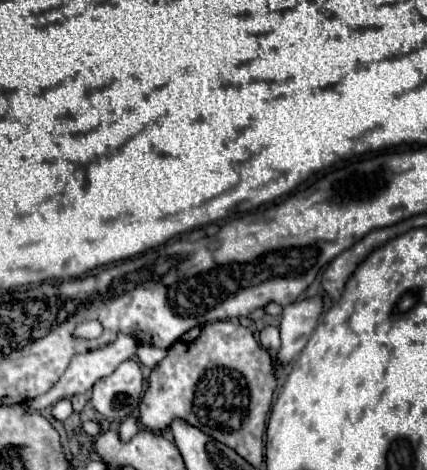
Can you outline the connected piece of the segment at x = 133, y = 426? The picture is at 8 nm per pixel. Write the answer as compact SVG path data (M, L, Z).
M127 417L127 419L121 423L121 427L119 427L121 441L129 441L137 431L139 431L139 427L137 427L137 419L135 419L135 417Z

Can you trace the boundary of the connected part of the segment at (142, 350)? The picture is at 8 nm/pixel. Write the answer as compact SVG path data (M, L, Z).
M141 345L141 347L137 349L139 361L141 361L143 365L147 365L147 367L155 367L165 355L167 355L165 349L155 349L155 347L151 347L151 345Z

